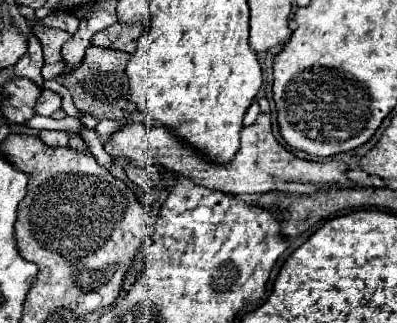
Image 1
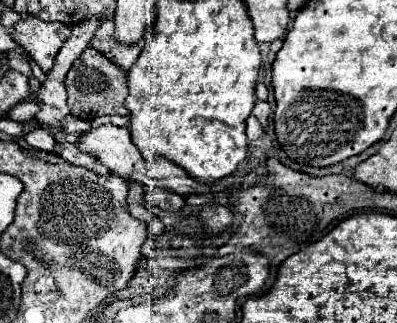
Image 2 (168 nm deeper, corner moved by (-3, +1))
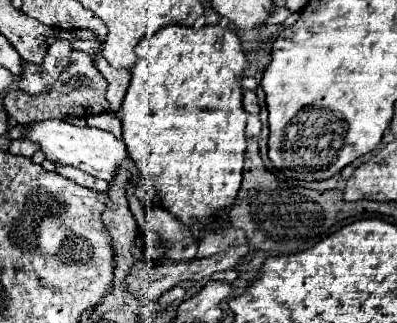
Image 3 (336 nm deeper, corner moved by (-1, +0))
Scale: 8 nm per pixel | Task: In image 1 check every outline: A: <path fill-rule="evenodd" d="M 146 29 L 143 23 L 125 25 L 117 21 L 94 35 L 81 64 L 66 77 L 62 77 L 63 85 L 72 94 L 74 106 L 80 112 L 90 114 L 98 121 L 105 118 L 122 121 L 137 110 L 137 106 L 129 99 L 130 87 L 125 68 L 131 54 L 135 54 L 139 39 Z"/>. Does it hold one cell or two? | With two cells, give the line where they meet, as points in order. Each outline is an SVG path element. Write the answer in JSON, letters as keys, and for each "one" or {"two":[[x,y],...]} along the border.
{"A":{"two":[[91,45],[110,47],[125,51],[130,55]]}}

